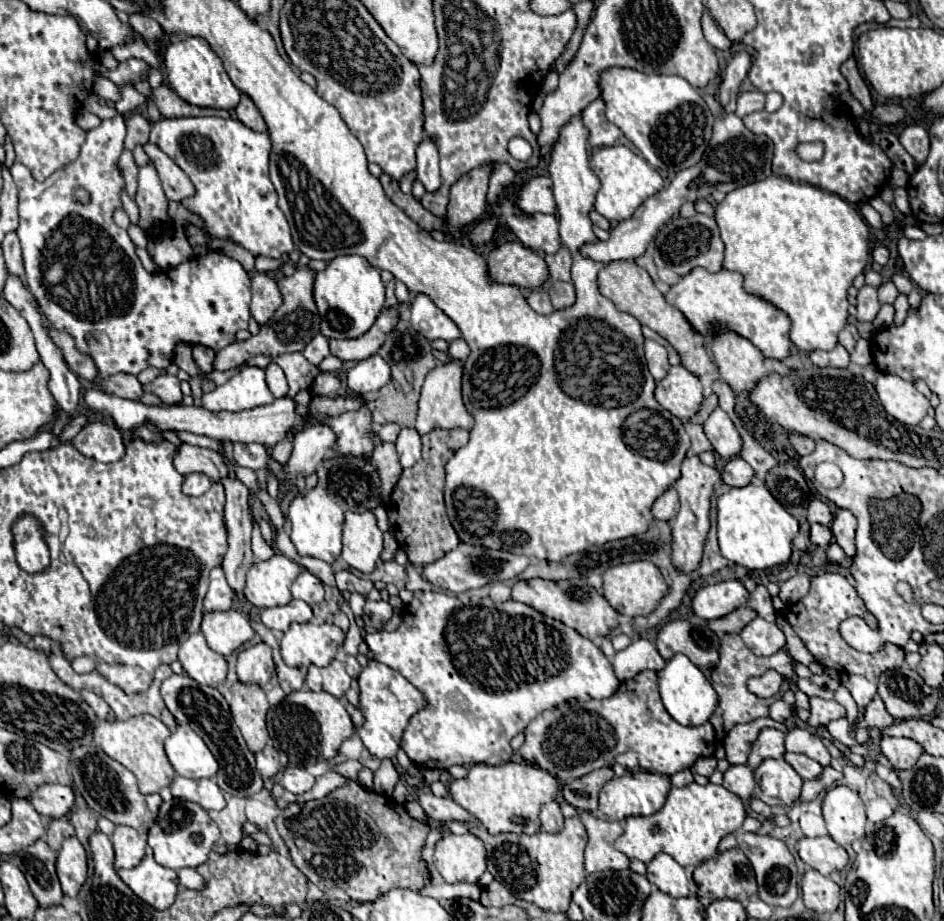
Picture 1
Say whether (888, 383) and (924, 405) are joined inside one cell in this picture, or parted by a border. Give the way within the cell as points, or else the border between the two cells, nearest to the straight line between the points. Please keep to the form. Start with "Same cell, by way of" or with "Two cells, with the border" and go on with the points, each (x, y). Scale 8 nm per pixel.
Same cell, by way of (906, 400)

